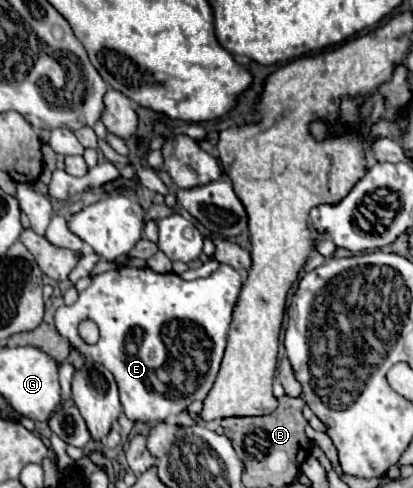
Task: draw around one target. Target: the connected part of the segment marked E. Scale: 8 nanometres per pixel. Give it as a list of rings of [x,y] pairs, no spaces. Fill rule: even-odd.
[[[220,265],[216,273],[196,281],[184,281],[176,273],[154,273],[148,267],[116,267],[94,277],[92,285],[80,291],[74,305],[60,306],[54,321],[58,333],[66,337],[72,347],[112,371],[120,387],[120,403],[128,419],[144,423],[164,421],[184,411],[192,401],[206,399],[210,393],[224,357],[232,311],[234,303],[238,303],[240,289],[242,277],[230,265]],[[84,319],[92,319],[100,329],[100,339],[94,345],[84,343],[78,335],[78,323]]]

